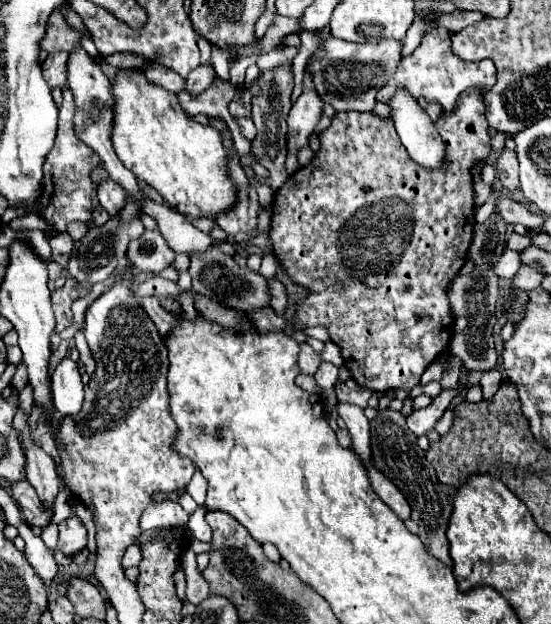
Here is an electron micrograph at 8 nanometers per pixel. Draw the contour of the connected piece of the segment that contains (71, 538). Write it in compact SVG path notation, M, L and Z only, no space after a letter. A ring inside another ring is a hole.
M72 516L70 518L70 524L68 520L60 522L60 540L58 540L58 550L66 556L72 556L76 554L78 550L72 550L72 548L84 548L87 544L87 530L84 524L80 522L79 518ZM72 544L72 546L70 546ZM76 544L76 546L74 546Z

